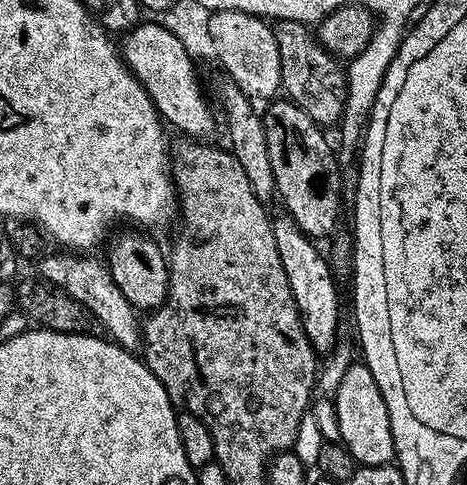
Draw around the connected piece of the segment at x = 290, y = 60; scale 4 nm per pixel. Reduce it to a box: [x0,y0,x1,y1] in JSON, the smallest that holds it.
[271,19,346,126]

